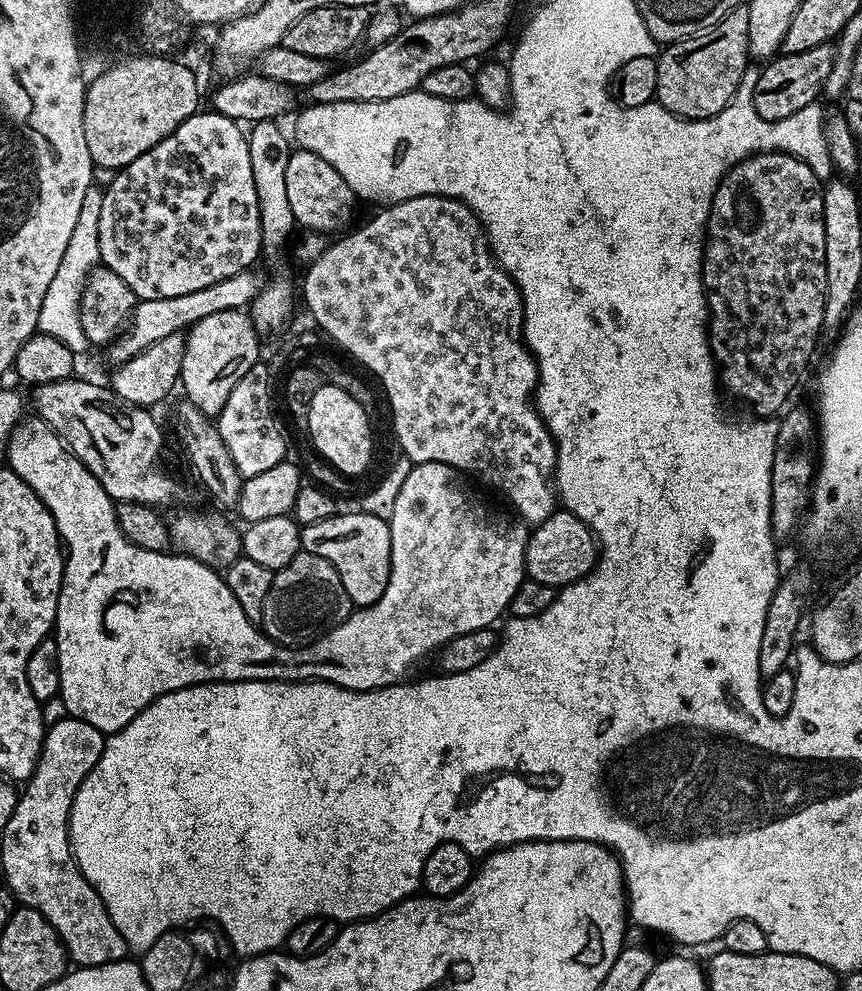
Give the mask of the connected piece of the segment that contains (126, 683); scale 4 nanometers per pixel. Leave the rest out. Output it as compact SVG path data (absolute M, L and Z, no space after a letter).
M39 418L21 420L12 432L12 437L8 440L6 459L8 459L7 467L14 474L18 474L18 478L22 478L22 482L26 482L30 486L30 490L34 490L34 494L38 494L38 498L42 498L42 502L56 520L56 529L60 531L60 538L66 549L64 581L60 587L54 625L54 639L58 646L58 666L60 667L59 699L64 700L64 708L68 711L65 713L71 719L90 722L90 726L94 726L105 734L111 734L125 728L137 714L146 706L154 703L160 696L179 688L189 688L191 684L210 684L221 680L282 680L285 682L328 680L331 684L337 684L355 692L369 692L375 688L385 688L391 684L407 681L411 677L408 675L411 674L412 667L423 656L430 655L432 651L433 655L445 644L449 644L458 634L470 634L470 630L493 627L497 623L495 620L507 610L508 603L515 598L520 583L525 583L526 580L524 551L528 545L529 533L526 531L525 525L515 519L512 519L513 521L507 520L504 516L500 516L496 520L495 514L478 497L471 496L463 488L465 477L460 469L451 468L442 462L413 464L410 474L406 476L406 482L402 482L402 490L398 490L398 498L394 498L393 516L388 521L390 542L392 543L390 546L392 565L390 566L390 578L386 582L386 590L382 590L382 598L378 598L378 602L365 608L357 607L341 624L334 626L334 630L318 637L314 643L295 648L285 648L283 644L278 644L264 635L254 621L244 613L242 606L238 606L238 598L234 598L230 586L217 569L198 562L193 556L142 550L136 544L131 544L118 526L116 504L108 497L106 490L102 490L98 478L94 478L94 474L90 474L90 470L86 470L86 466L82 466L79 458L61 442L56 431L46 421Z

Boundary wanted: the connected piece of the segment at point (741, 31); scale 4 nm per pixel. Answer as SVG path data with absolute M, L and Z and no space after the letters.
M742 2L707 32L667 45L656 60L658 86L655 103L684 120L705 120L718 115L736 97L738 86L745 72L749 71L749 30L748 5Z

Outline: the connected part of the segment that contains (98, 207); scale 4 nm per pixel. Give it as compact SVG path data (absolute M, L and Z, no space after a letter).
M93 186L86 190L86 198L82 198L82 211L78 214L78 223L74 225L74 234L70 234L70 242L66 246L66 254L62 254L62 262L46 289L46 298L42 298L42 310L38 314L37 329L43 335L62 342L70 351L83 354L90 348L86 334L82 330L80 317L80 299L86 278L92 269L100 264L100 247L98 246L98 218L102 218L102 198L104 188Z

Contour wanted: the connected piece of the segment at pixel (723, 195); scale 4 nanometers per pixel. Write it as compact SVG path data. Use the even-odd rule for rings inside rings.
M759 152L738 162L724 175L712 196L712 212L708 215L704 241L704 265L700 268L700 277L704 280L704 296L708 300L708 345L712 348L713 357L718 365L719 383L723 387L724 384L728 387L728 392L734 399L745 400L746 403L752 404L753 410L756 411L753 413L757 417L768 418L779 413L789 403L788 395L795 390L800 375L807 370L808 363L816 352L820 332L822 333L824 328L824 299L826 298L824 184L806 161L784 152Z

